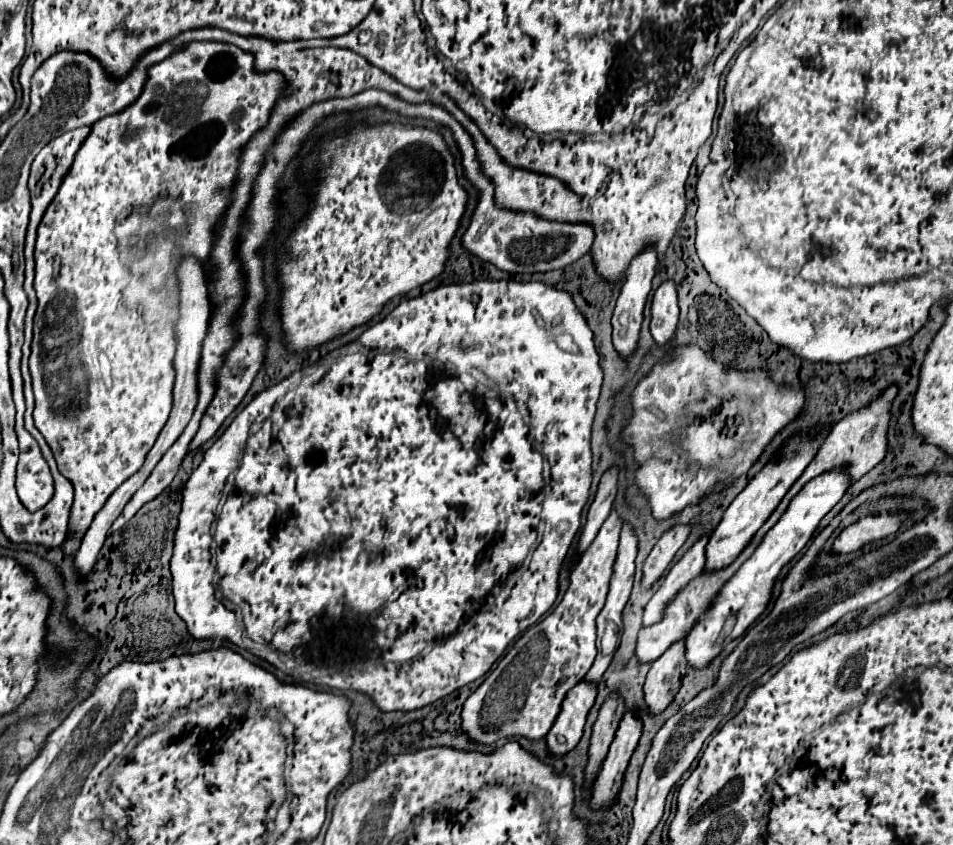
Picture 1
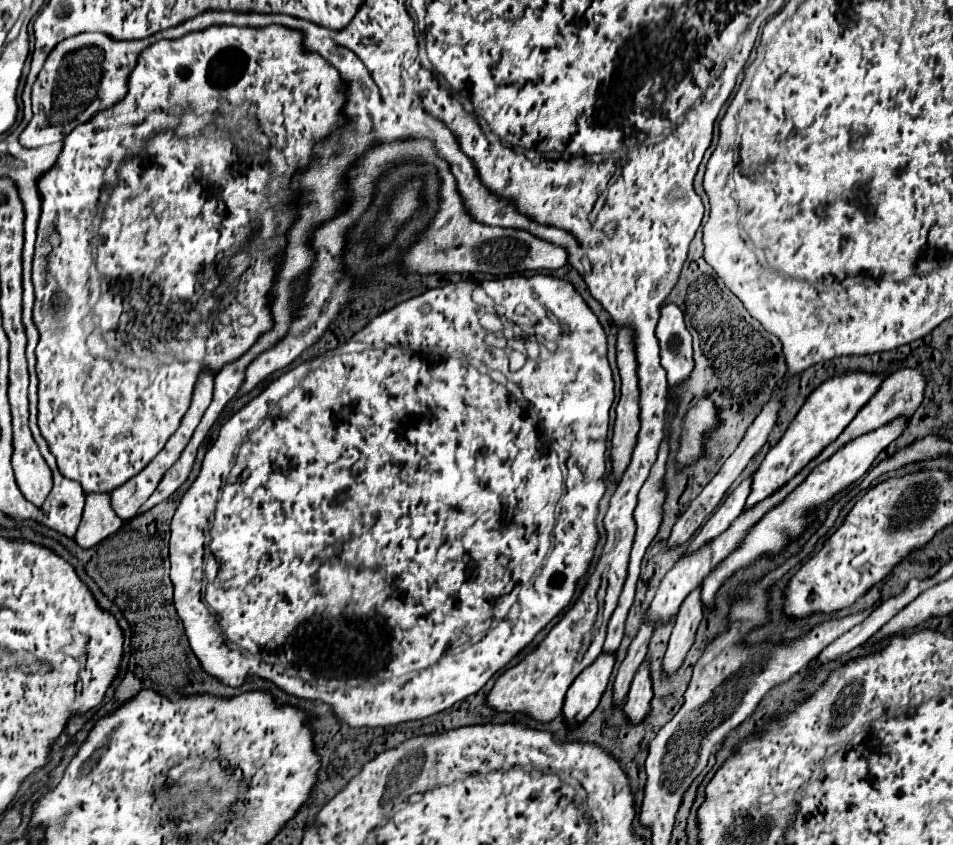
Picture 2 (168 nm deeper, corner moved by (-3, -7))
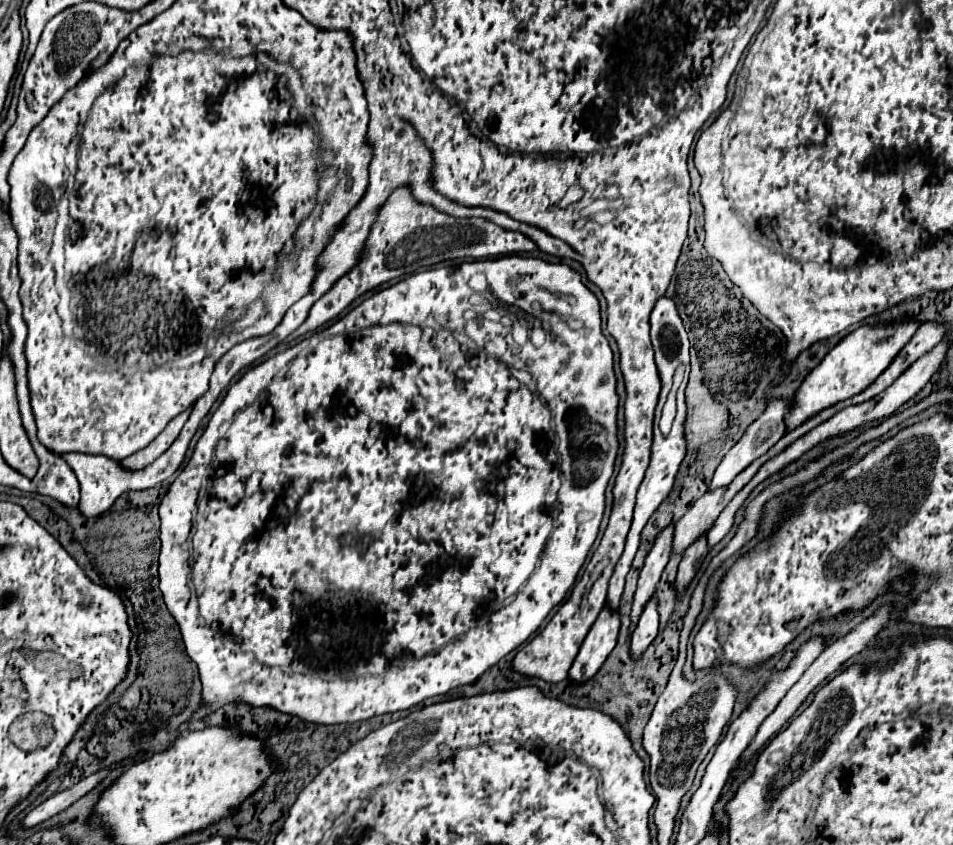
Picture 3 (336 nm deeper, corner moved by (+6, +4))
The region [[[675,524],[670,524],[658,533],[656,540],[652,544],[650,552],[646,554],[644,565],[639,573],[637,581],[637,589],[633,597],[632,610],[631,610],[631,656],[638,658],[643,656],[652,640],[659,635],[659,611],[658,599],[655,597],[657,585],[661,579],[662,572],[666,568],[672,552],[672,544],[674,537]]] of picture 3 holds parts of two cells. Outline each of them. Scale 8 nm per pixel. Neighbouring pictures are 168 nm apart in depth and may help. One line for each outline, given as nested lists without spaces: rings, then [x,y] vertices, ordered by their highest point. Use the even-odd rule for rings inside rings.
[[[675,524],[665,526],[661,533],[658,533],[650,552],[646,554],[633,597],[629,632],[634,631],[634,626],[636,626],[636,622],[640,618],[640,614],[642,614],[644,605],[647,604],[650,597],[655,596],[662,572],[664,572],[664,568],[666,568],[671,556],[674,530]]]
[[[655,596],[650,597],[634,626],[634,631],[631,631],[630,652],[634,658],[643,656],[652,640],[659,635],[659,617],[658,599]]]

